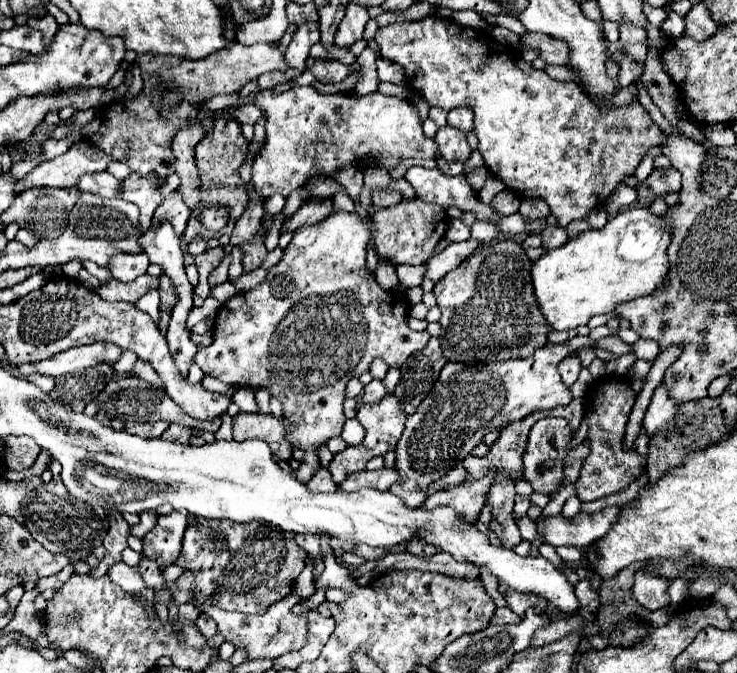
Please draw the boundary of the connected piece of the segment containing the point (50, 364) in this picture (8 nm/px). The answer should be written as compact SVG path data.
M94 342L90 346L78 346L70 348L66 352L60 352L58 356L50 360L42 360L36 364L36 368L44 376L62 376L62 374L74 374L78 370L86 370L98 364L114 364L120 358L122 350L116 344L110 342Z

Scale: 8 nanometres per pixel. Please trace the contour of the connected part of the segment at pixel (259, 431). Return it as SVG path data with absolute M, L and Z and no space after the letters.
M238 414L234 418L234 440L264 440L274 452L276 460L290 460L292 458L292 444L286 440L286 426L288 422L284 416L272 414Z

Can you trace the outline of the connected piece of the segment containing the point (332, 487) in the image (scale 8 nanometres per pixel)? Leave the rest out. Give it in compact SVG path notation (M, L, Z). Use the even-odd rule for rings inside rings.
M322 466L316 470L312 480L306 482L306 488L312 492L336 492L338 490L338 486L332 482L328 468L322 468Z

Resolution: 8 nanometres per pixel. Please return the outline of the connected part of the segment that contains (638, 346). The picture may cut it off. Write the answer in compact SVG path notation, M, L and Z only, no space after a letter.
M638 340L632 344L632 354L636 358L644 358L648 362L652 362L660 352L658 352L658 344L654 344L654 340Z

